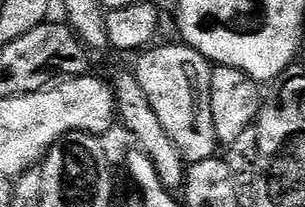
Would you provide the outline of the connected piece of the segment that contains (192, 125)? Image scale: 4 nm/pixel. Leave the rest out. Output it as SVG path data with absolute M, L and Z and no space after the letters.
M160 45L145 49L137 57L141 57L134 67L138 84L142 84L142 92L146 92L146 100L150 100L154 116L158 116L162 128L166 128L166 136L170 136L185 163L211 158L218 150L214 116L210 112L210 76L213 63L203 58L193 46Z

